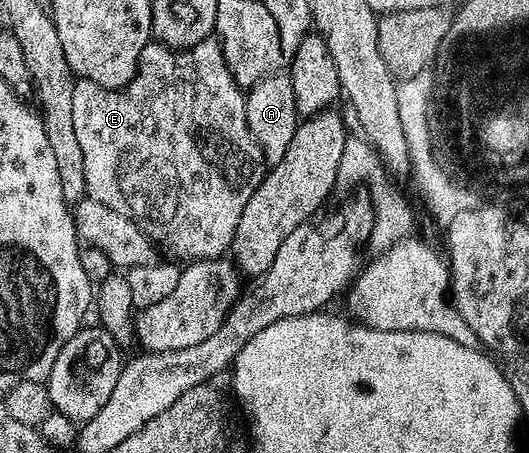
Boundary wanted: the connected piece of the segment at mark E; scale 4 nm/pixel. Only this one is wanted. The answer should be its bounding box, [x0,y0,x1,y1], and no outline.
[73,37,267,260]

